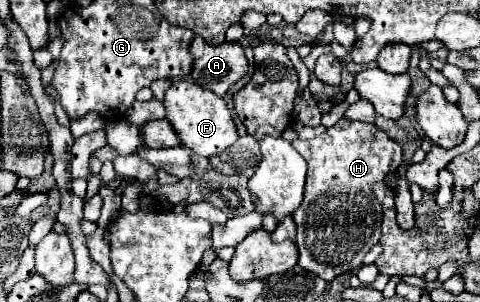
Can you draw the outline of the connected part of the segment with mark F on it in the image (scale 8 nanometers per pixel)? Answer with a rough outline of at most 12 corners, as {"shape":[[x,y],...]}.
{"shape":[[191,81],[165,93],[181,145],[203,157],[237,139],[223,97]]}

